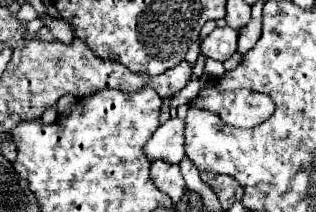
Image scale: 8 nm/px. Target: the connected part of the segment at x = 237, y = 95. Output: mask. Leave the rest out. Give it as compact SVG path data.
M217 85L201 89L189 105L219 115L229 127L255 127L275 111L275 103L269 95L249 89L221 91Z

